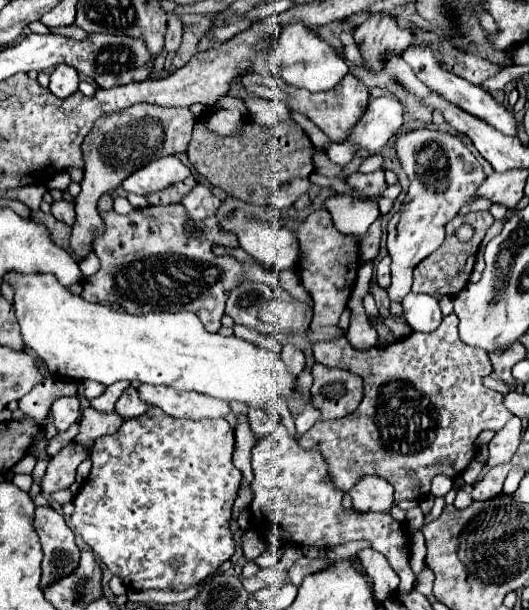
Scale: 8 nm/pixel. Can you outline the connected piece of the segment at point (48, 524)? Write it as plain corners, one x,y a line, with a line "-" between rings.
51,507
35,509
35,531
45,553
41,563
41,589
47,589
51,583
71,575
71,571
79,567
81,551
75,545
75,535
63,515

